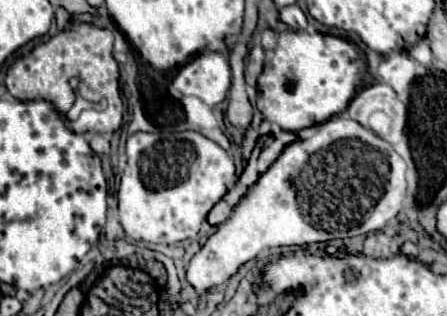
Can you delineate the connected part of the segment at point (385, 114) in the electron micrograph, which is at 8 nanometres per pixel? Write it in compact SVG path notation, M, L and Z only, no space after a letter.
M375 81L363 87L349 103L347 113L391 145L401 141L407 123L407 107L389 85Z

